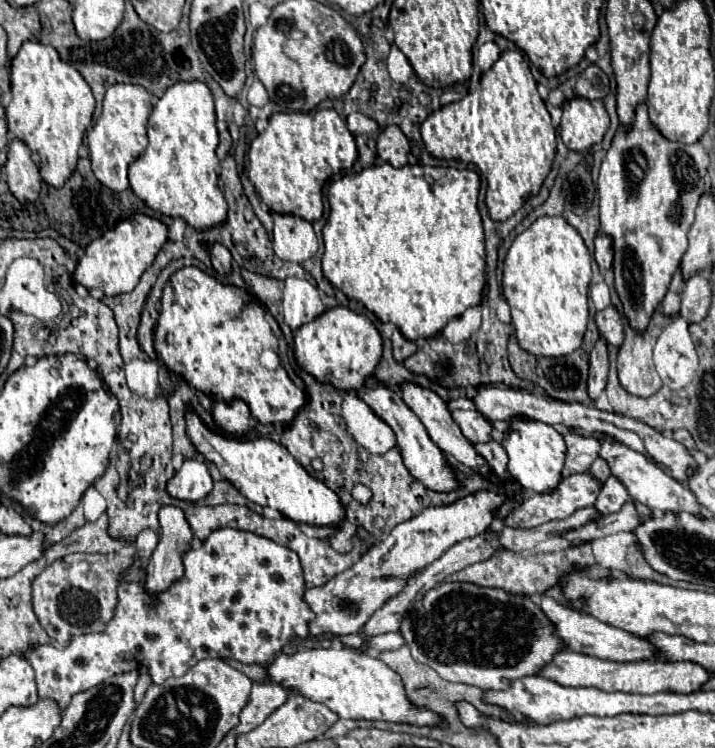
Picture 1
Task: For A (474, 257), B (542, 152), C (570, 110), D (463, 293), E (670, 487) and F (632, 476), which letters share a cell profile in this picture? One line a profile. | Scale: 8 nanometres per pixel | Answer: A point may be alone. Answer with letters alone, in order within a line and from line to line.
A D
B
C
E F

